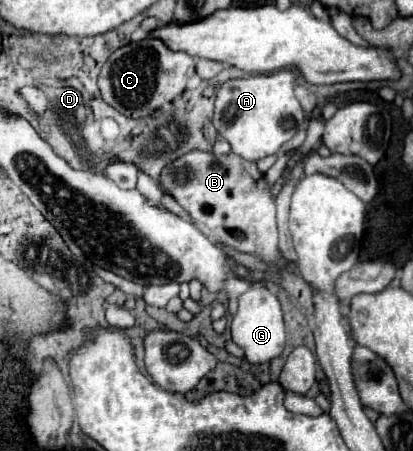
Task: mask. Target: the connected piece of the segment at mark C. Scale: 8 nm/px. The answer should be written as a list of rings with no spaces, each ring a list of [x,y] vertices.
[[[147,36],[141,42],[131,42],[117,48],[103,64],[99,74],[99,90],[103,100],[127,118],[143,118],[153,114],[165,102],[179,96],[189,78],[195,74],[195,58],[187,52],[169,50],[159,38]]]

